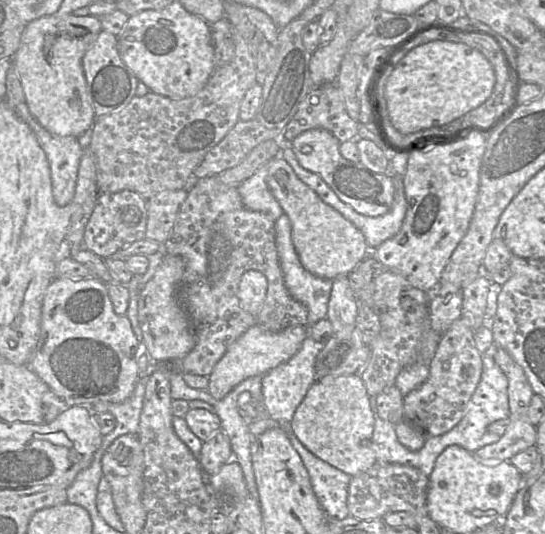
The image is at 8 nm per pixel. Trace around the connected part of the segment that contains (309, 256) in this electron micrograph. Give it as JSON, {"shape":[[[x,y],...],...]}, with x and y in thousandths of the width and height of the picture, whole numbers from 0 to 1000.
{"shape":[[[501,296],[492,303],[490,345],[534,416],[543,474],[569,511],[613,524],[640,515],[679,479],[681,468],[666,436],[554,341],[525,300]]]}

